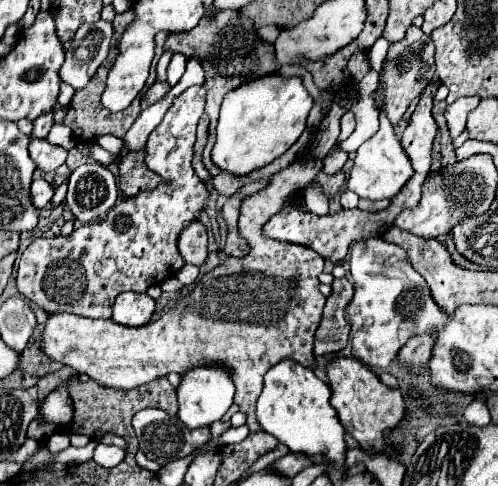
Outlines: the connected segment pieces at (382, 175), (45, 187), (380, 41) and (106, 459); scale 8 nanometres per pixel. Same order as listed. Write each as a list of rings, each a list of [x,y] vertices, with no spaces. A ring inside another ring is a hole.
[[[383,115],[379,119],[381,119],[379,131],[357,149],[357,157],[355,157],[355,163],[349,173],[349,181],[347,181],[347,187],[351,191],[355,191],[359,197],[365,197],[369,201],[393,199],[401,191],[401,187],[413,177],[411,161],[407,153],[403,151],[401,143],[397,141],[391,129],[391,123]]]
[[[45,179],[31,183],[31,203],[35,209],[43,209],[53,197],[53,185]]]
[[[383,36],[378,38],[369,51],[369,62],[373,69],[381,72],[383,61],[387,55],[390,43]]]
[[[99,443],[94,450],[93,460],[103,467],[115,467],[123,461],[123,457],[125,457],[125,451],[121,447]]]

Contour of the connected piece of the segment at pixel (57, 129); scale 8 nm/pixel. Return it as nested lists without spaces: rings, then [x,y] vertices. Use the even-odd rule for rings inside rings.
[[[53,125],[48,136],[47,140],[54,145],[59,145],[69,151],[74,148],[76,145],[75,136],[73,137],[73,132],[69,127],[65,125]],[[72,138],[72,143],[71,143]],[[69,141],[69,143],[67,143]]]

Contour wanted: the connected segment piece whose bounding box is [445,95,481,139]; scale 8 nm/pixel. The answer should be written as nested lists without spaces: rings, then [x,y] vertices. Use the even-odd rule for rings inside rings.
[[[469,95],[469,97],[461,97],[457,99],[453,105],[447,107],[445,111],[445,119],[449,125],[449,133],[455,139],[457,135],[461,135],[465,131],[465,123],[467,123],[467,115],[471,109],[475,109],[479,105],[479,97],[477,95]]]

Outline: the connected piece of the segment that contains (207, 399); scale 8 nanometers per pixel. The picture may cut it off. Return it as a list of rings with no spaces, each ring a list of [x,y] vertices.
[[[205,365],[205,367],[193,367],[181,375],[181,383],[177,387],[177,401],[179,401],[179,413],[177,417],[191,429],[205,427],[215,421],[219,421],[227,409],[233,405],[235,385],[229,375],[231,371],[221,365]]]

